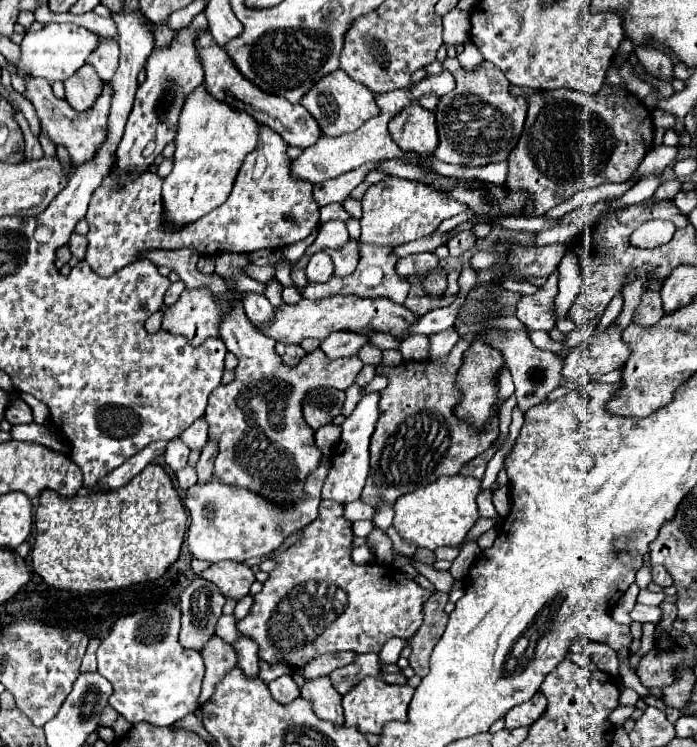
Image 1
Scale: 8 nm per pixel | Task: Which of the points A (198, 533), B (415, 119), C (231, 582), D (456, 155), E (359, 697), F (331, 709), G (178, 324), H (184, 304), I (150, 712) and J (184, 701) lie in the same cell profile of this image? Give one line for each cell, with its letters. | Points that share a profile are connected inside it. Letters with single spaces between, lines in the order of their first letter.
A
B
C
D
E
F
G H
I J

